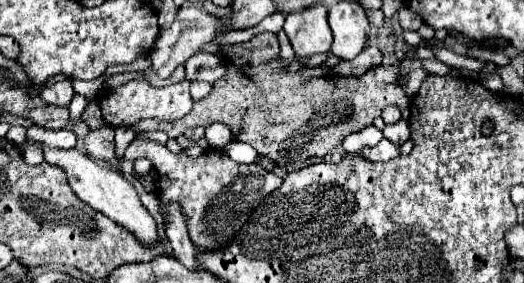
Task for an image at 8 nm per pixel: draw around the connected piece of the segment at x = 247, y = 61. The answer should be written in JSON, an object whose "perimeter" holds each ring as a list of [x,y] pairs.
{"perimeter":[[[259,33],[247,43],[227,45],[221,49],[221,57],[227,71],[213,83],[209,97],[197,101],[189,115],[181,121],[157,121],[145,119],[133,125],[133,129],[165,131],[171,139],[185,133],[189,127],[207,127],[223,123],[231,129],[235,141],[249,143],[257,149],[259,157],[271,159],[277,167],[303,161],[307,157],[325,157],[351,133],[373,125],[375,117],[387,105],[397,105],[401,110],[410,106],[410,100],[397,85],[399,69],[395,65],[379,65],[363,73],[361,77],[313,77],[303,79],[299,73],[291,73],[289,63],[279,61],[279,39],[275,33]]]}

